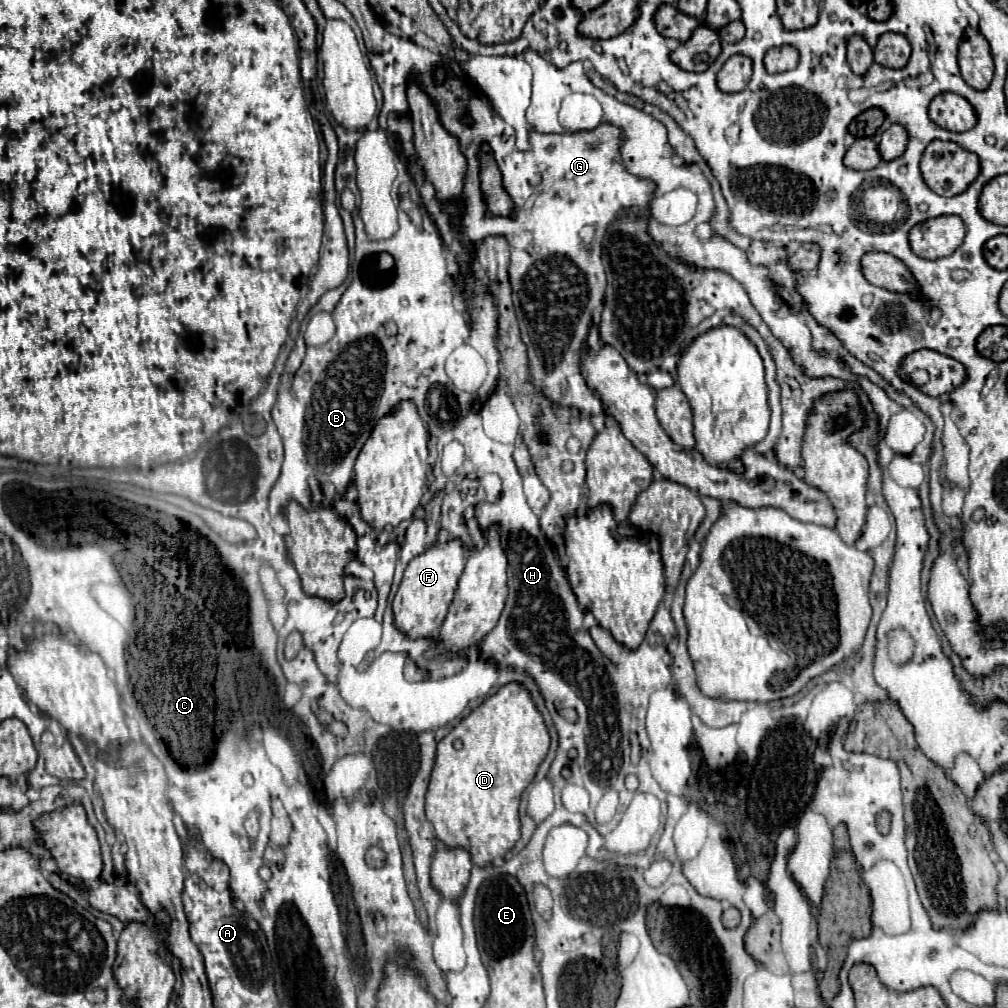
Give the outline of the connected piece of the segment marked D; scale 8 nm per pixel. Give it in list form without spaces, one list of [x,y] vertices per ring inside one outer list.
[[[508,683],[498,693],[488,697],[438,743],[436,763],[426,793],[426,817],[432,823],[436,837],[448,849],[466,849],[472,857],[472,863],[480,867],[492,863],[496,857],[504,857],[520,839],[520,795],[534,779],[536,769],[546,757],[548,747],[548,729],[530,693],[524,687],[520,687],[518,683]]]

